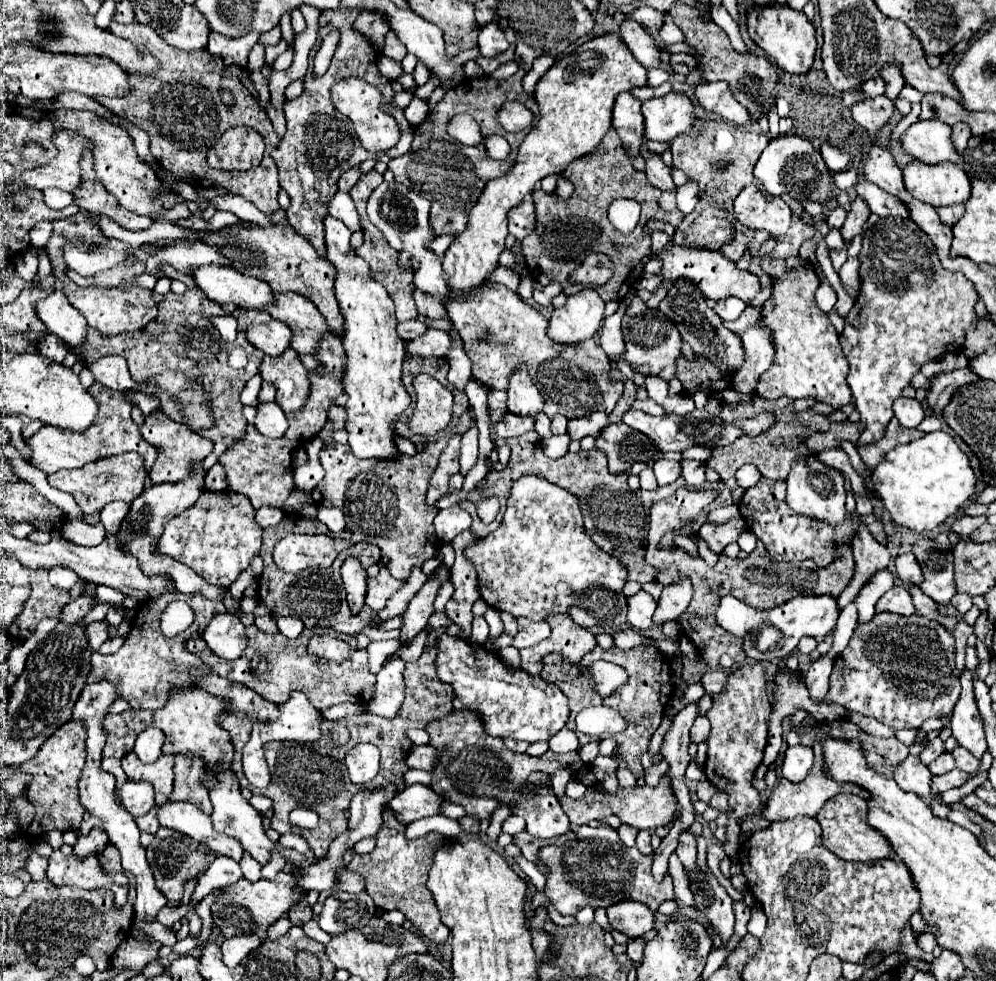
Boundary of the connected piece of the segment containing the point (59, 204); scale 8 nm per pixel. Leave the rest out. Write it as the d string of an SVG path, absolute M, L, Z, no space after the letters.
M46 188L44 190L44 202L54 210L62 210L74 202L74 196L70 192L64 192L58 188Z

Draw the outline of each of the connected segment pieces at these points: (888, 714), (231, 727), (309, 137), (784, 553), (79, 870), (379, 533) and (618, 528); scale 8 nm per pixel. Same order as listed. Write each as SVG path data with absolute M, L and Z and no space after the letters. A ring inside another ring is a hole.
M878 612L870 622L856 626L848 648L834 660L824 702L874 716L894 730L916 730L924 720L944 718L954 710L960 688L954 654L954 638L940 624L918 614L900 616Z
M212 672L204 674L204 676L200 678L200 682L194 680L194 686L200 686L200 688L206 690L208 694L212 694L212 696L216 696L216 698L222 698L222 700L228 700L228 702L230 702L230 706L226 708L226 712L220 714L218 724L230 734L232 744L234 744L234 762L232 762L232 768L234 768L234 772L236 772L236 776L238 776L238 780L240 780L242 786L248 786L254 794L260 794L260 790L254 790L254 788L248 784L248 780L246 780L246 776L244 776L244 772L242 772L242 746L248 742L250 730L252 730L252 726L255 722L274 720L279 716L278 705L268 702L268 700L262 700L262 696L258 696L256 692L246 690L246 686L234 684L234 682L226 680L226 678L220 678L218 674L212 674Z
M334 56L330 62L330 68L322 76L314 76L312 70L308 70L304 78L304 92L302 96L294 100L286 100L284 112L286 112L286 134L282 144L270 154L278 166L280 186L290 196L290 206L286 210L290 226L304 236L318 252L318 256L324 256L324 216L328 214L328 204L338 192L338 178L344 170L348 170L354 164L362 164L364 160L372 158L368 150L360 146L360 140L356 138L356 132L352 130L350 120L342 116L340 112L334 112L334 106L330 104L330 84L356 76L360 78L360 60L344 60L344 56ZM322 120L324 120L324 150L322 150Z
M760 478L756 486L748 488L738 504L740 516L746 520L748 530L766 546L766 552L776 562L790 560L814 560L820 568L826 568L830 562L838 558L836 544L852 544L856 534L856 524L852 520L844 520L840 526L832 526L824 520L812 520L804 514L790 512L784 502L784 486L780 482Z
M56 850L50 856L50 864L48 864L46 874L48 874L48 880L56 886L72 884L72 886L78 886L84 890L96 890L96 888L112 890L115 903L121 904L121 907L126 904L128 899L128 888L126 888L128 878L126 878L126 874L104 872L100 868L96 856L74 858L74 856L64 856L60 850Z
M326 442L320 450L320 464L324 468L324 478L320 484L312 490L312 498L320 506L336 506L346 516L346 528L352 530L352 542L368 542L380 548L382 556L390 558L390 574L398 580L408 580L412 566L424 564L428 558L436 556L438 552L438 538L434 536L432 520L436 516L436 510L426 506L426 488L432 472L436 470L438 458L442 450L430 450L430 444L424 446L424 452L416 456L398 456L394 460L358 460L348 444L338 442Z
M526 432L518 438L510 438L504 440L504 444L508 444L512 448L512 456L508 466L502 472L490 472L486 476L486 482L492 482L490 488L494 496L498 496L500 500L500 512L504 514L504 502L510 496L510 484L524 474L536 474L542 476L544 480L568 490L570 494L578 496L580 504L582 504L582 516L584 516L584 532L592 538L592 542L602 548L604 552L608 552L610 556L618 558L620 564L628 570L628 578L626 580L634 580L634 582L652 582L654 576L658 572L654 572L648 564L644 564L644 540L648 536L648 516L644 512L650 510L650 506L654 502L660 500L658 490L646 492L646 490L636 490L632 492L628 488L628 478L626 472L622 474L610 474L608 470L608 460L606 454L600 452L598 448L586 452L580 450L576 454L568 452L564 458L560 460L550 460L544 456L542 448L540 448L540 440L538 434Z

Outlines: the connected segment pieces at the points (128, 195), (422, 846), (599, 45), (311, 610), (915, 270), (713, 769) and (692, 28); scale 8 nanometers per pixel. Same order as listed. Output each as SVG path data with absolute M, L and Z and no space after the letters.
M54 110L54 112L50 112L50 122L56 130L60 130L60 128L74 130L92 144L96 178L118 200L120 206L124 206L132 212L138 212L138 214L146 214L146 216L160 214L160 212L166 212L172 206L176 206L170 192L152 200L152 196L158 192L160 182L156 178L156 172L138 160L134 142L124 128L120 128L118 124L114 124L94 112L88 112L88 110Z
M390 808L384 810L384 824L380 826L376 838L376 848L370 854L354 856L348 864L350 870L358 872L366 880L366 892L372 896L378 908L382 910L402 910L406 918L414 924L416 932L424 940L442 944L446 942L450 930L442 924L438 916L438 908L434 908L434 900L430 896L430 890L426 888L428 872L432 868L432 856L444 844L444 838L438 832L428 832L422 838L408 840L404 834L406 826L400 824L394 818L394 812Z
M616 34L592 38L578 46L570 56L558 58L558 62L536 84L532 96L540 108L540 120L522 140L514 168L502 178L486 182L476 206L468 214L466 230L446 250L444 272L452 288L468 292L496 270L498 256L504 250L504 238L508 236L510 208L518 206L542 178L558 174L576 158L594 152L610 130L610 108L614 106L614 96L644 84L646 68L630 56L630 50Z
M286 516L284 522L280 522L274 528L266 528L262 534L262 550L260 556L264 560L264 570L260 576L260 584L258 584L258 592L260 592L260 602L266 604L272 612L272 616L280 618L280 616L294 616L300 618L304 622L304 626L308 628L332 628L336 632L344 632L344 634L356 634L358 630L370 626L376 628L376 624L370 624L370 616L374 614L370 608L364 606L364 610L358 616L352 616L346 604L346 592L342 588L342 578L338 568L336 570L320 570L320 572L312 572L312 574L286 574L280 568L276 568L276 564L272 562L272 548L274 544L284 538L290 532L290 522L296 522L294 516Z
M888 216L880 218L874 226L870 226L864 232L860 262L862 290L850 314L846 316L840 346L850 364L848 386L860 410L860 422L864 424L860 444L870 444L878 440L878 436L882 436L882 428L886 428L886 424L894 416L894 400L900 398L902 390L910 384L912 376L920 372L920 366L924 362L936 360L946 352L962 348L964 330L970 328L970 324L976 324L978 320L974 312L978 296L974 284L962 272L948 272L942 268L934 244L930 244L930 238L908 218Z
M744 664L742 668L730 672L726 686L720 694L712 696L712 708L706 712L706 718L712 724L708 738L708 752L704 774L710 784L728 794L730 816L726 824L726 840L722 844L728 858L734 858L738 852L738 828L740 820L760 812L762 800L760 794L752 788L752 778L756 768L762 762L762 752L766 746L766 716L770 716L770 694L766 692L766 674L760 664Z
M696 2L696 6L688 4L672 4L668 14L672 16L674 24L682 30L684 42L692 46L698 52L698 64L702 70L702 78L706 82L726 82L732 90L732 96L746 106L750 114L750 122L758 122L760 116L768 116L772 100L776 98L776 84L778 84L778 74L770 60L766 56L756 54L754 50L748 50L746 54L740 54L732 48L726 32L716 26L712 20L702 22L702 14L708 10L708 4Z

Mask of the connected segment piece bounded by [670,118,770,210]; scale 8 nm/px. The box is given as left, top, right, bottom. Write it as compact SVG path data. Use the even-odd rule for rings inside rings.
M694 118L692 128L672 140L672 156L674 156L674 168L686 172L692 180L698 182L698 194L702 200L724 204L726 209L732 209L734 198L742 192L746 184L754 180L752 170L758 162L758 156L768 146L768 136L760 132L740 130L738 126L730 122L716 122L716 120L704 120ZM730 160L732 164L726 168L726 172L718 172L714 168L714 162Z

